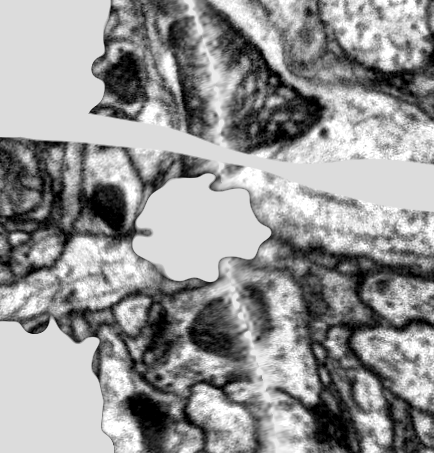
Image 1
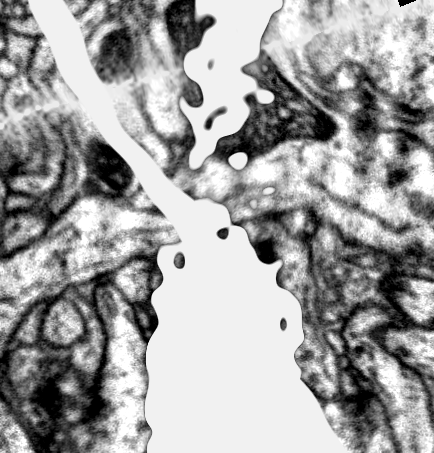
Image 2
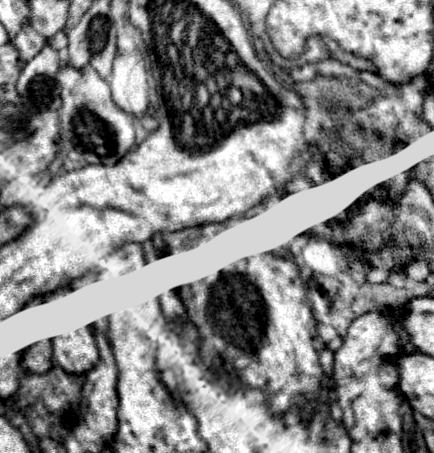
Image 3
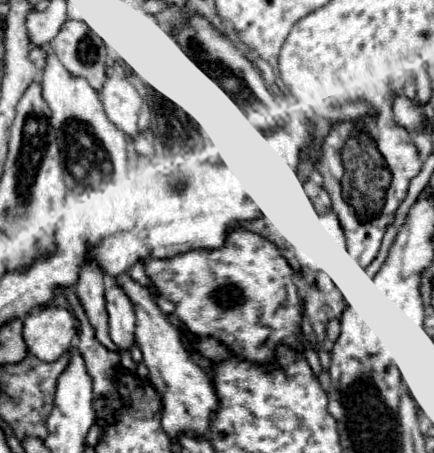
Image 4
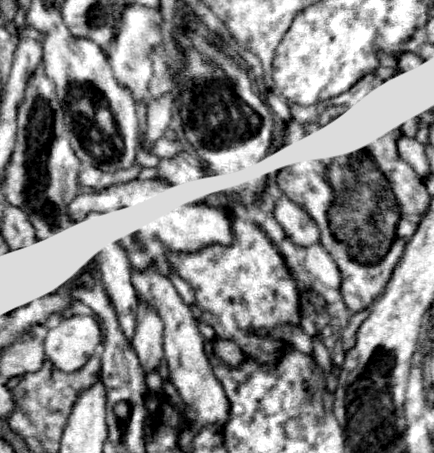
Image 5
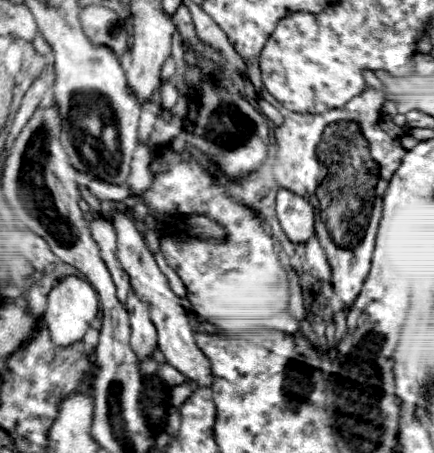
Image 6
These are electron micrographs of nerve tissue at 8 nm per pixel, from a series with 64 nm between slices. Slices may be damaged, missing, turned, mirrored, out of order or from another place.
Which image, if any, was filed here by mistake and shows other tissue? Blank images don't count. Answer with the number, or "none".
none

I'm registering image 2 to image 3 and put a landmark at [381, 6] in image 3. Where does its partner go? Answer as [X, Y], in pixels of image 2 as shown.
[415, 44]

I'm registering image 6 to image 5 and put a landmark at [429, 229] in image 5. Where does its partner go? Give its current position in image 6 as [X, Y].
[402, 185]

